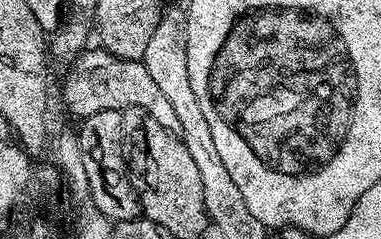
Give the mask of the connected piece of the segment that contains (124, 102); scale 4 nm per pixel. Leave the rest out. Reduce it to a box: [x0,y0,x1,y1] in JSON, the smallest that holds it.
[62,46,180,133]

